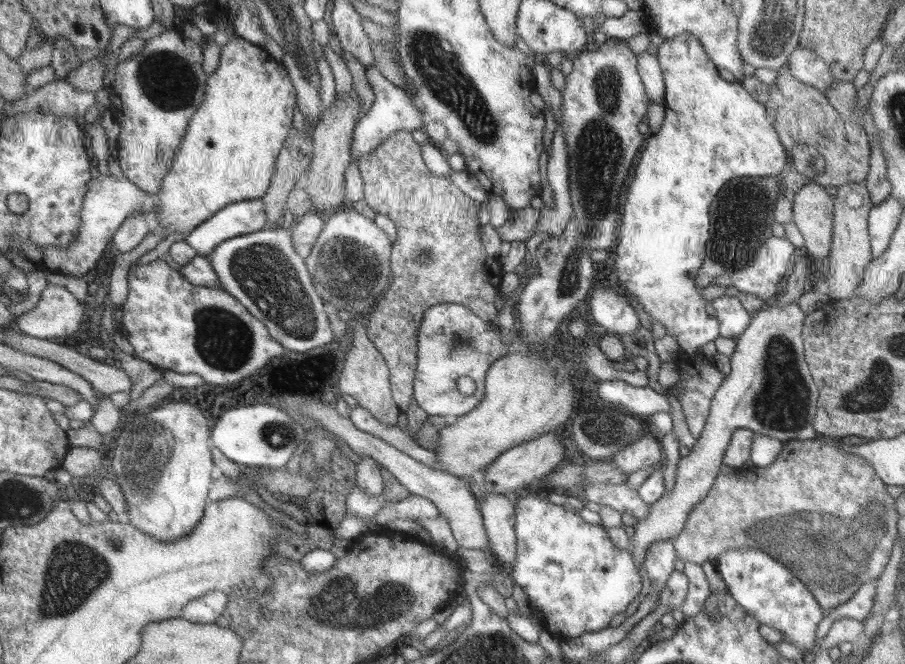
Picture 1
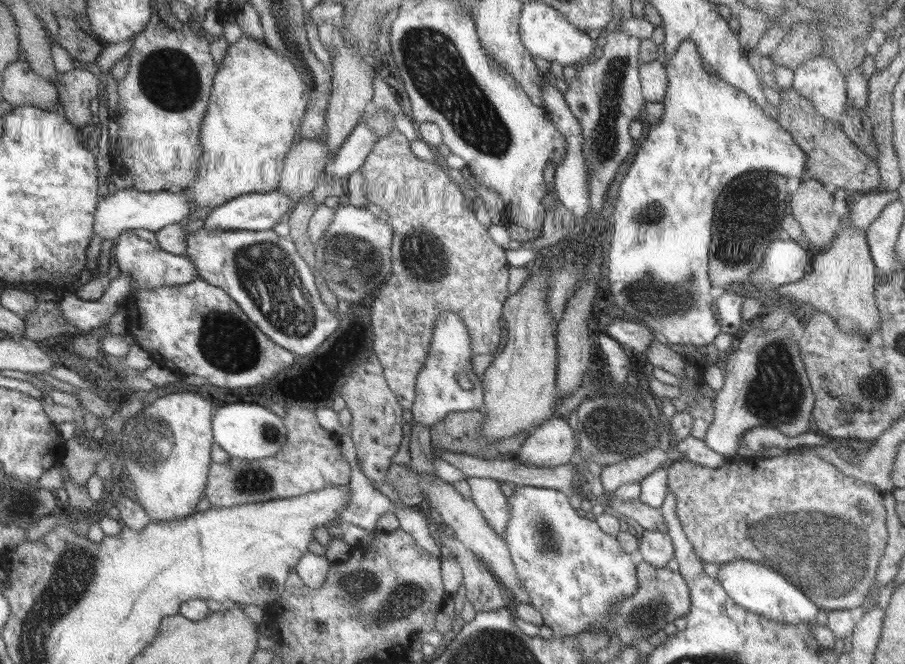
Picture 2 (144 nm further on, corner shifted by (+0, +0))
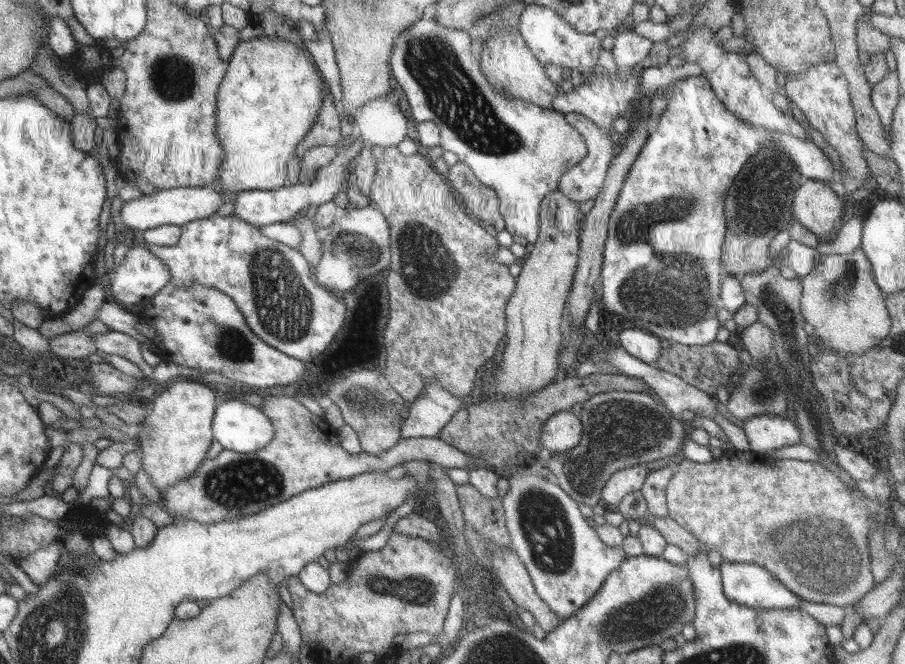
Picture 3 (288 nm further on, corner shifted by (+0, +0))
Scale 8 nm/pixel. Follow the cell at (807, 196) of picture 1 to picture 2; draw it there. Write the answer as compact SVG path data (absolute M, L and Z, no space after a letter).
M803 178L799 188L789 196L789 208L791 216L799 222L809 246L819 246L821 250L825 250L835 240L839 232L839 216L833 210L833 192L827 186L823 186L817 180Z

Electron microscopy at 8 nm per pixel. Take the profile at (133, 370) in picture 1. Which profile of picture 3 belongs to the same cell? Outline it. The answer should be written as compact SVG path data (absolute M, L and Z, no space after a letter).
M105 332L105 334L89 334L93 338L93 344L97 348L97 354L107 354L107 356L119 356L121 360L127 360L137 366L137 370L143 372L145 378L153 378L153 368L145 364L141 358L141 342L135 338L121 334L121 332Z

